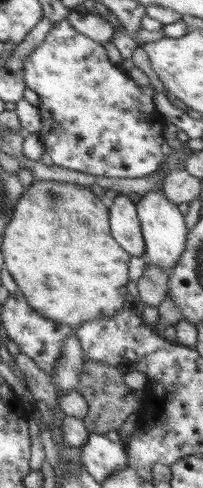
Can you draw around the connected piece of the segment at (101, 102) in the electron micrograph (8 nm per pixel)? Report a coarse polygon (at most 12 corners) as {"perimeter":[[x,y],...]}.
{"perimeter":[[67,19],[22,61],[53,164],[140,178],[173,148],[153,85]]}

